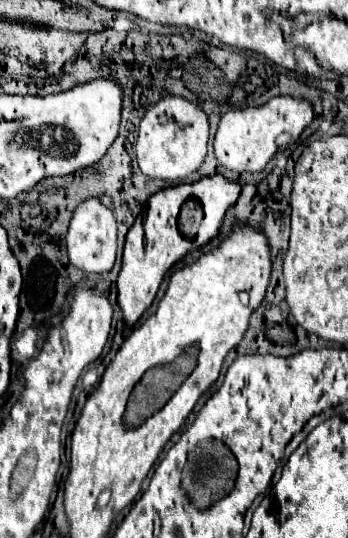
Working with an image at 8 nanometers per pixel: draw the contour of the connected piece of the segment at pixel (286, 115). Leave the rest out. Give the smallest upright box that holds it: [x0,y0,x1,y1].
[214,95,314,175]

